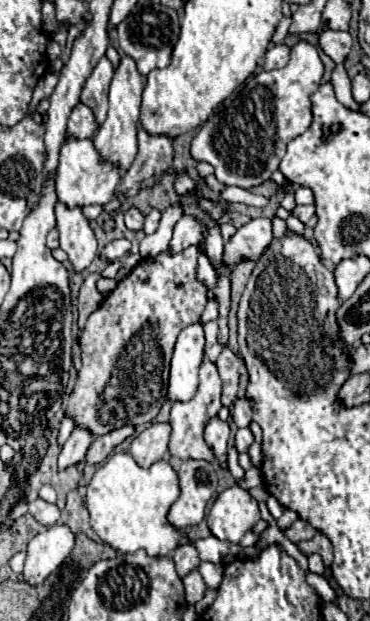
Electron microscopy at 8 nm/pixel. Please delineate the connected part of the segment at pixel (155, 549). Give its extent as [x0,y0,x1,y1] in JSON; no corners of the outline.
[88,452,260,564]

